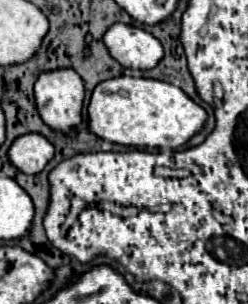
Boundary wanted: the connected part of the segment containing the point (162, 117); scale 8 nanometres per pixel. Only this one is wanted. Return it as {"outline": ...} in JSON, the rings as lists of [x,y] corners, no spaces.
{"outline":[[[116,76],[100,82],[88,106],[88,130],[108,142],[138,148],[180,148],[206,122],[202,106],[194,104],[180,88],[134,76]]]}

